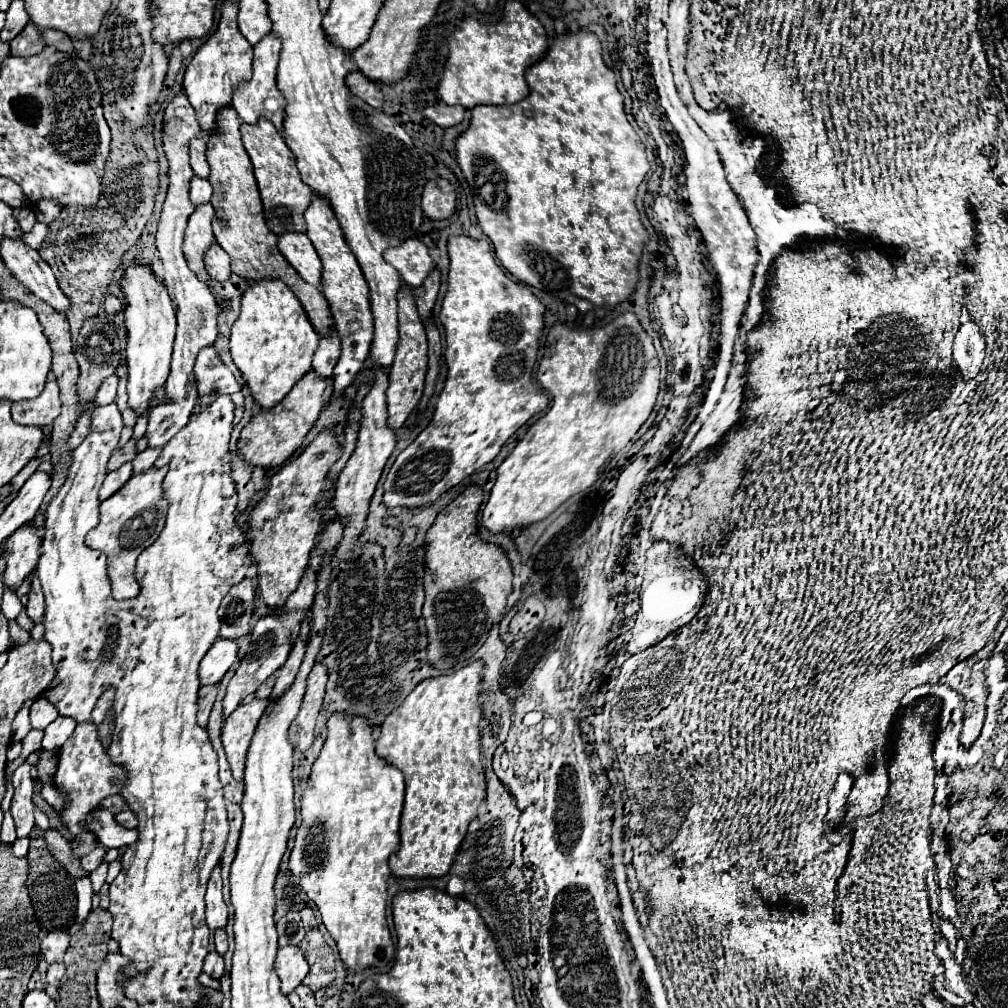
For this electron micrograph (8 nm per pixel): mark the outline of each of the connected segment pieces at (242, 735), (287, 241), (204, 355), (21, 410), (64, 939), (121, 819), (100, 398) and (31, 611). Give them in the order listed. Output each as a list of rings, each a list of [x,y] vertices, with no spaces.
[[[254,697],[250,703],[242,703],[226,721],[222,727],[222,745],[232,769],[232,775],[236,781],[242,781],[244,777],[244,761],[246,751],[250,747],[252,735],[258,727],[260,717],[264,715],[268,705],[268,699]]]
[[[284,233],[278,239],[280,253],[288,259],[292,267],[298,269],[300,277],[312,285],[320,285],[322,281],[322,263],[320,257],[308,239],[306,233]]]
[[[204,347],[196,357],[196,381],[198,381],[198,395],[202,397],[194,409],[200,405],[208,405],[208,395],[212,389],[218,393],[238,393],[242,385],[236,381],[232,371],[222,363],[220,355],[214,347]]]
[[[48,381],[44,391],[24,405],[12,405],[12,419],[26,427],[46,427],[60,415],[56,381]]]
[[[48,933],[40,945],[40,953],[48,963],[60,963],[64,957],[64,951],[68,949],[70,943],[70,935],[64,933]]]
[[[122,811],[122,813],[118,813],[118,815],[116,815],[116,821],[118,821],[120,825],[128,827],[128,829],[136,829],[136,827],[138,827],[138,817],[136,817],[136,813],[132,813],[132,811]]]
[[[110,375],[110,377],[100,385],[94,403],[100,403],[100,405],[112,403],[114,397],[116,397],[116,385],[118,385],[118,377],[116,377],[116,375]]]
[[[36,573],[30,575],[32,579],[32,587],[28,593],[28,605],[26,605],[26,613],[34,623],[42,623],[42,615],[44,615],[44,595],[40,589],[40,581],[36,577]]]

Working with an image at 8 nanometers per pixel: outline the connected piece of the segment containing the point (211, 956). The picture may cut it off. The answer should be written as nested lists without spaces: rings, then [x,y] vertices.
[[[210,951],[204,959],[204,973],[210,975],[212,979],[220,979],[224,975],[224,959],[220,953]]]

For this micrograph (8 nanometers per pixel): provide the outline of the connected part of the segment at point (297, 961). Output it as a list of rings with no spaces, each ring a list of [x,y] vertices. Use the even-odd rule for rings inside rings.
[[[280,947],[274,967],[282,981],[284,995],[288,995],[292,989],[296,989],[296,985],[300,985],[308,973],[308,963],[298,947]]]

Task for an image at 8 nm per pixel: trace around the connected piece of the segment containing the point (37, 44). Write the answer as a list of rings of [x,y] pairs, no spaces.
[[[28,23],[20,35],[16,35],[12,41],[10,41],[10,55],[16,55],[16,57],[30,57],[30,55],[36,55],[44,49],[44,41],[40,37],[40,29],[34,25],[34,23]]]

